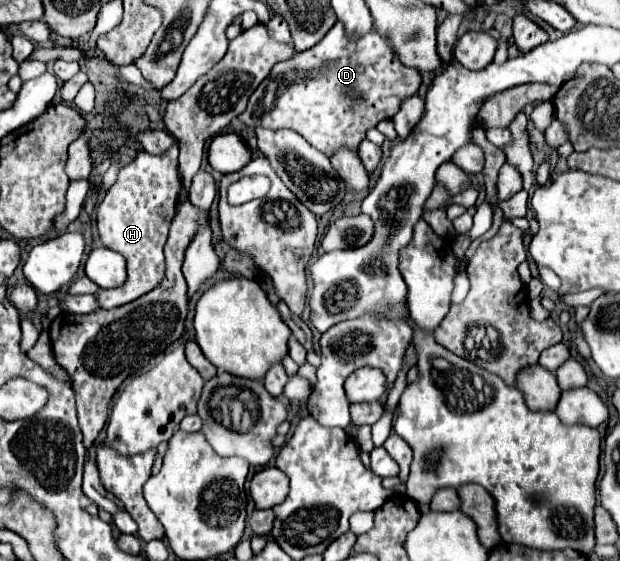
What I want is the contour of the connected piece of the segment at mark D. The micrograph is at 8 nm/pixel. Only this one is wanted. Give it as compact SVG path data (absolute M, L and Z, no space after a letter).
M340 21L324 35L320 43L316 43L312 49L306 49L302 53L294 53L288 61L276 63L272 73L260 83L256 93L252 93L250 103L246 111L240 115L242 123L248 127L272 127L272 129L292 129L300 133L304 139L308 139L316 149L326 153L328 157L342 145L350 149L358 149L360 141L366 137L366 131L370 127L376 127L382 119L390 119L396 115L396 109L400 109L400 103L418 93L418 87L422 83L420 71L404 67L400 57L396 57L392 43L372 27L368 35L360 37L358 41L348 39L344 33L344 25Z

